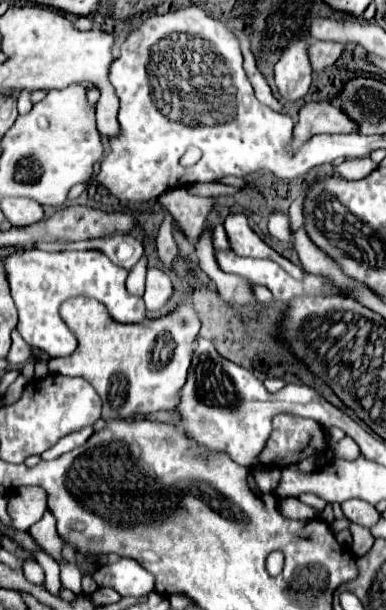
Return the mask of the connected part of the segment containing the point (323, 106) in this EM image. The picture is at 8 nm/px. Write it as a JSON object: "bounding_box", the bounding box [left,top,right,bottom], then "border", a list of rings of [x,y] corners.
{"bounding_box":[295,101,357,145],"border":[[[309,101],[299,111],[299,121],[295,125],[295,143],[301,145],[315,133],[351,133],[357,131],[357,123],[343,113],[339,105],[331,101]]]}

